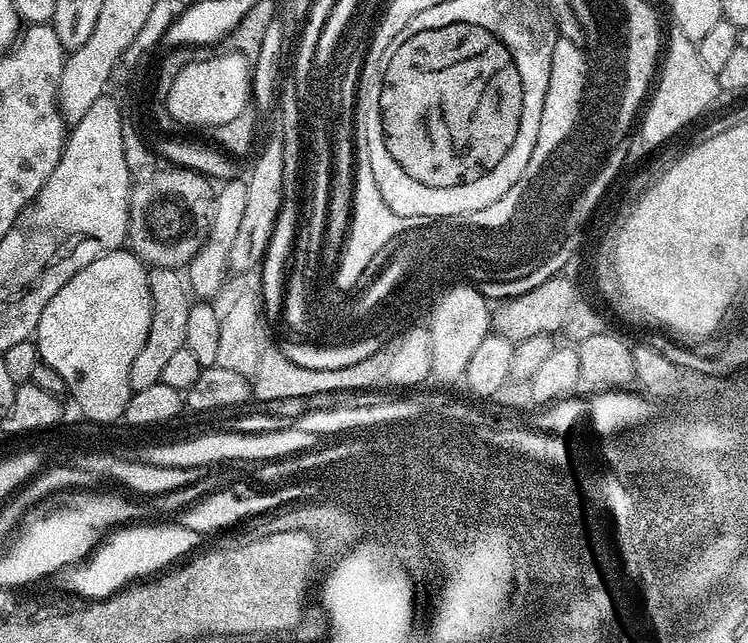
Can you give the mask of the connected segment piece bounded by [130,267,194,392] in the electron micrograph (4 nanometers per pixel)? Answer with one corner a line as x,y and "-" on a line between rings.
148,268
150,282
150,298
152,299
152,317
150,318
150,334
146,334
146,342
142,350
138,350
138,358
130,366
130,386
133,392
146,390
146,386
160,383
162,369
177,350
185,348
186,321
190,315
190,306
194,303
186,276
178,268

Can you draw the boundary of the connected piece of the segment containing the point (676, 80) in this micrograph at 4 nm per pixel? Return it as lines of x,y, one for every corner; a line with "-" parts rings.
677,24
669,25
660,71
638,124
646,140
658,142
664,140
664,136
672,140
678,131
694,121
717,97
721,97
716,75
703,65
696,45

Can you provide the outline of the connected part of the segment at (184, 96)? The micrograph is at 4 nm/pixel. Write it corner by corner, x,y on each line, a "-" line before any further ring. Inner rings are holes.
224,50
221,56
205,55
178,70
166,97
171,119
207,130
245,112
252,94
252,68
244,54
240,50

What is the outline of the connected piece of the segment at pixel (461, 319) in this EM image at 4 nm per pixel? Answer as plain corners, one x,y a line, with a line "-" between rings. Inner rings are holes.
455,283
439,293
430,309
432,321
428,324
428,348
432,351
432,372
444,384
459,381
466,370
466,362
478,350
482,338
490,334
493,309
488,300
471,283

